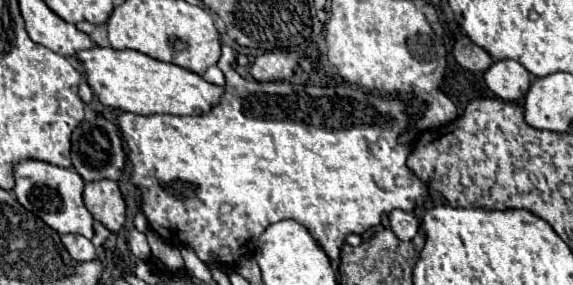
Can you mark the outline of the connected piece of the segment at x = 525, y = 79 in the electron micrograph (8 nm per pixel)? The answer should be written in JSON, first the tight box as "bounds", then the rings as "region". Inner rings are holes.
{"bounds":[485,60,531,100],"region":[[[499,60],[485,72],[485,82],[501,100],[519,100],[531,86],[531,74],[515,60]]]}

